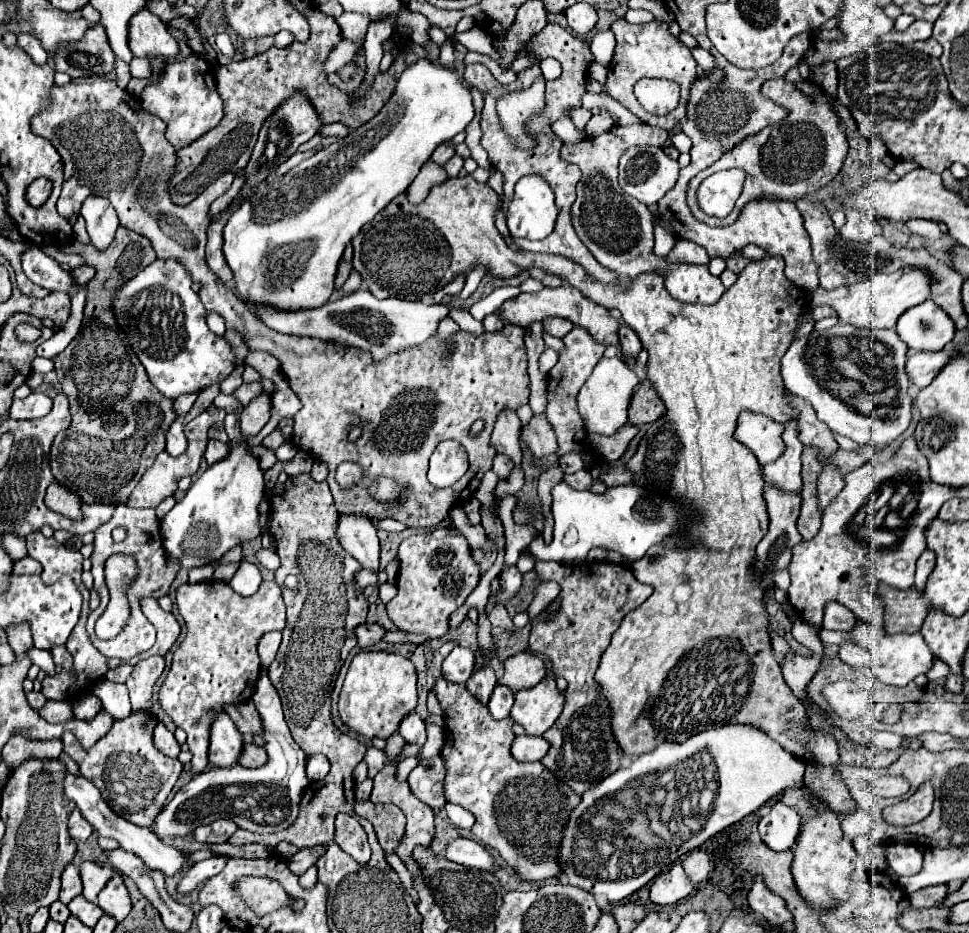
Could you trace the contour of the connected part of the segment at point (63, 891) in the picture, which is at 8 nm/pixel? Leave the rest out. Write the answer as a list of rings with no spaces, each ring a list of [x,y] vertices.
[[[68,864],[66,870],[62,872],[62,888],[60,888],[60,902],[68,904],[74,896],[82,894],[82,880],[80,880],[80,872],[76,866]]]

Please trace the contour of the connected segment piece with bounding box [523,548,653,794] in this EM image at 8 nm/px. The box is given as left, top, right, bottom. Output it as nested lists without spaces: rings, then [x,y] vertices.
[[[528,548],[523,550],[527,552],[535,560],[535,570],[540,576],[540,580],[544,582],[558,582],[560,586],[560,594],[556,596],[556,600],[560,602],[560,608],[548,616],[548,610],[540,612],[534,620],[532,620],[532,630],[530,630],[530,648],[534,652],[546,654],[554,668],[556,675],[566,678],[568,682],[568,690],[566,690],[566,706],[562,710],[562,716],[558,718],[558,722],[546,730],[544,738],[552,744],[550,752],[540,760],[550,772],[556,774],[556,778],[560,778],[562,782],[566,782],[574,792],[582,794],[586,790],[590,790],[590,786],[598,786],[598,782],[602,782],[602,778],[610,776],[612,772],[616,772],[622,766],[622,750],[610,730],[610,702],[606,702],[606,696],[602,694],[602,686],[596,684],[594,680],[594,672],[598,668],[600,656],[608,646],[608,640],[612,636],[612,632],[618,628],[622,616],[632,610],[634,606],[639,606],[648,598],[653,588],[646,584],[642,584],[636,580],[630,566],[624,564],[614,564],[614,562],[582,562],[576,566],[570,564],[562,564],[562,562],[540,562],[534,558]]]

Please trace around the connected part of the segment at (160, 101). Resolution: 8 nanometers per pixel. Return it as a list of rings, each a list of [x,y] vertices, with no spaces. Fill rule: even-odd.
[[[198,54],[168,62],[162,78],[144,88],[140,96],[140,106],[148,114],[154,114],[166,122],[166,138],[170,144],[180,144],[180,148],[198,140],[206,132],[218,126],[224,116],[224,102],[216,90],[214,68]]]

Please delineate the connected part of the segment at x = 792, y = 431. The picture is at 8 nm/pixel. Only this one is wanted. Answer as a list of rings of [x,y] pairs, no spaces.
[[[796,420],[786,422],[784,442],[786,442],[786,452],[782,454],[782,458],[772,462],[770,466],[764,466],[764,476],[772,486],[778,486],[778,490],[800,492],[802,490],[800,454],[802,454],[804,446],[798,440],[798,424],[796,424]]]

